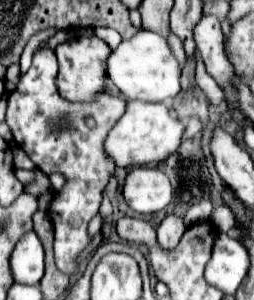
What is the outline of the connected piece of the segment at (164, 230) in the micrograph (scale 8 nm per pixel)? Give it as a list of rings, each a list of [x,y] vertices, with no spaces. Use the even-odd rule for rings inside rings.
[[[174,214],[166,216],[158,226],[158,244],[160,244],[160,248],[164,248],[164,250],[176,248],[178,242],[180,242],[180,236],[184,234],[184,230],[186,228],[184,228],[182,216],[174,216]]]

